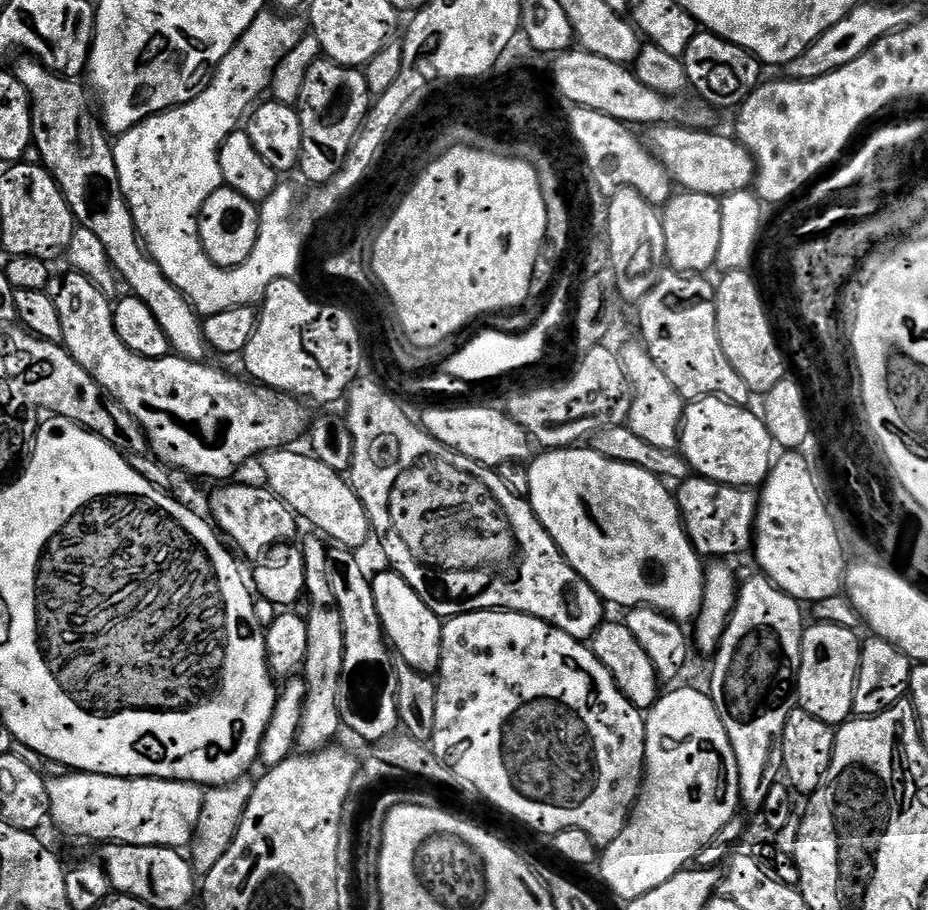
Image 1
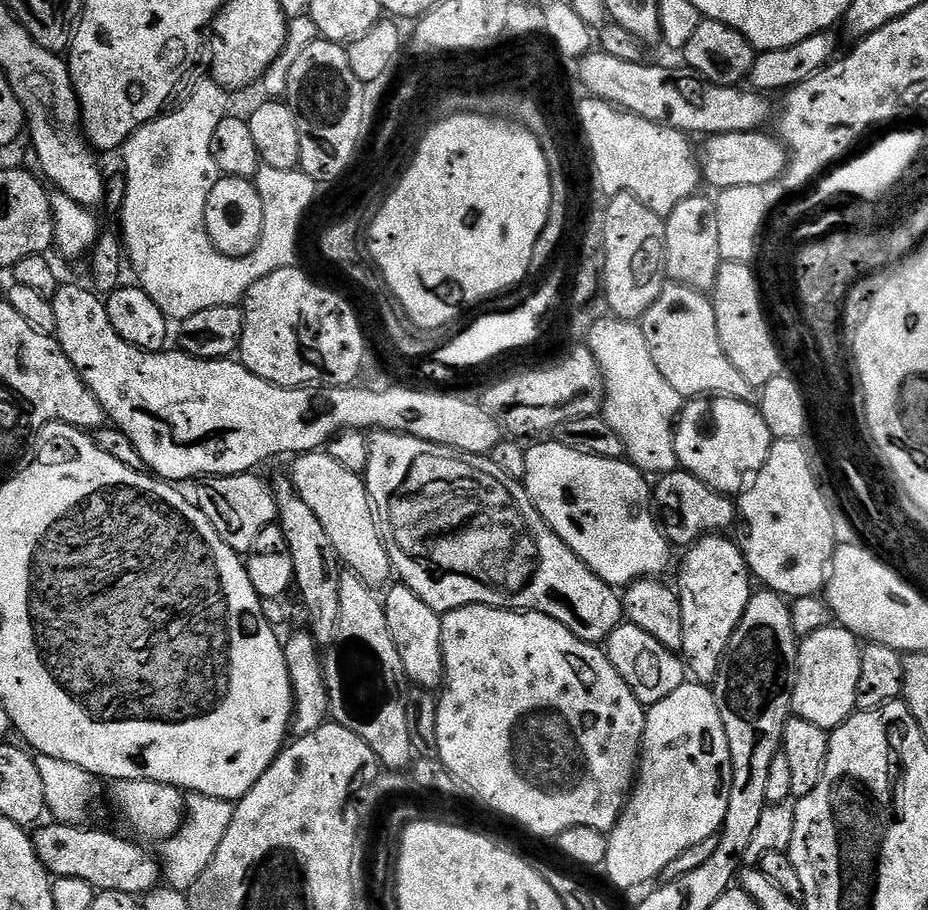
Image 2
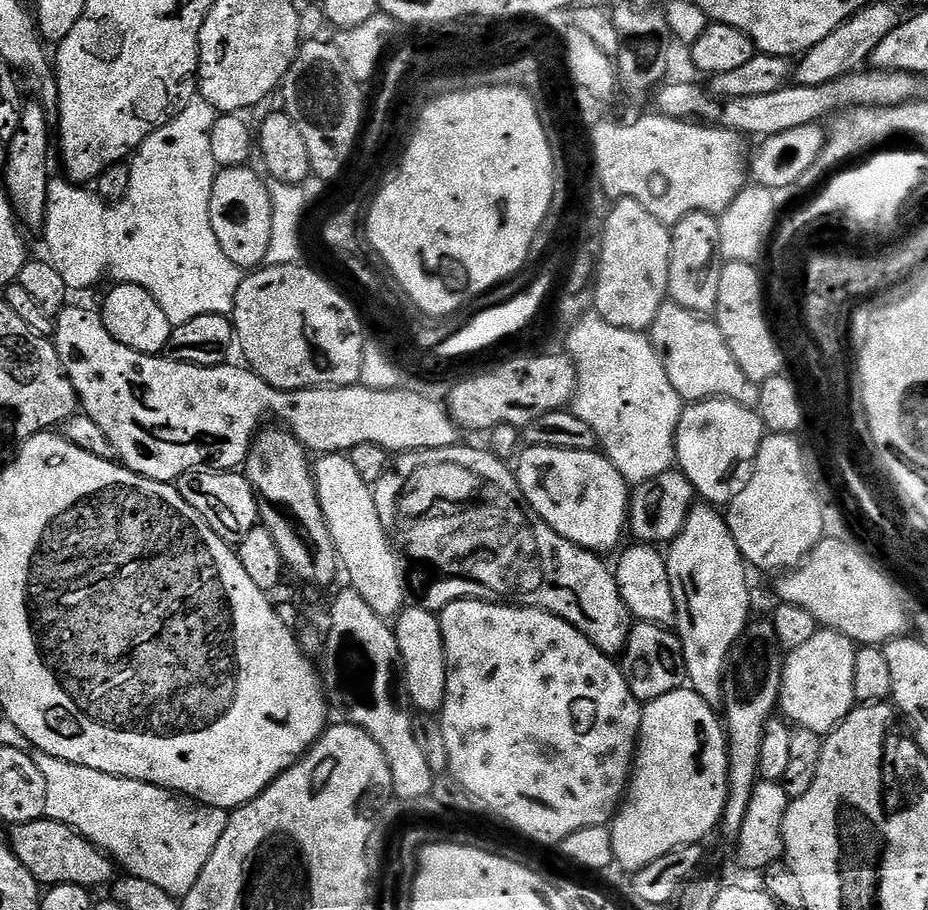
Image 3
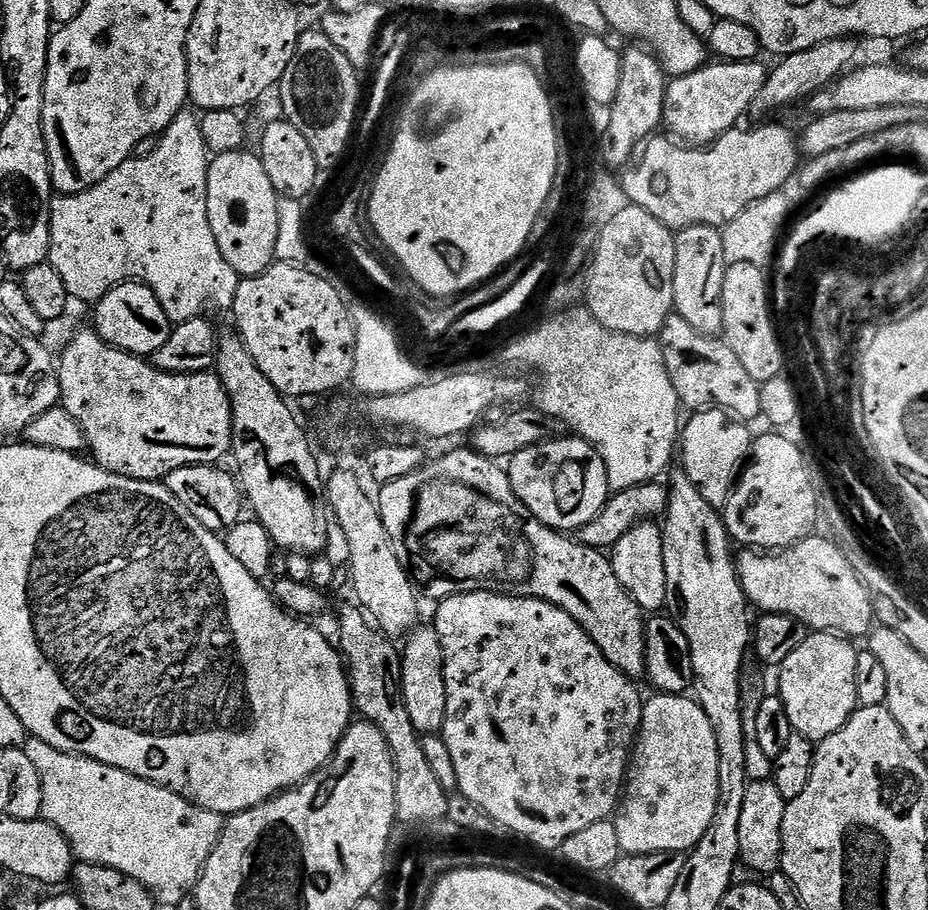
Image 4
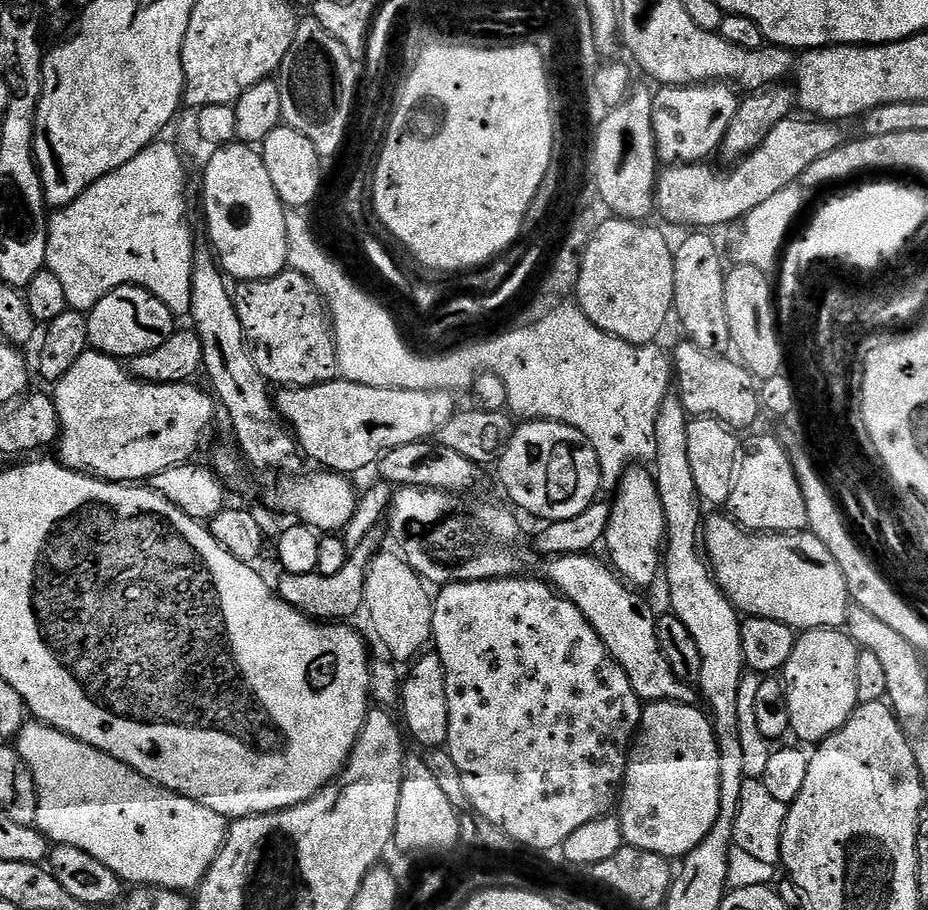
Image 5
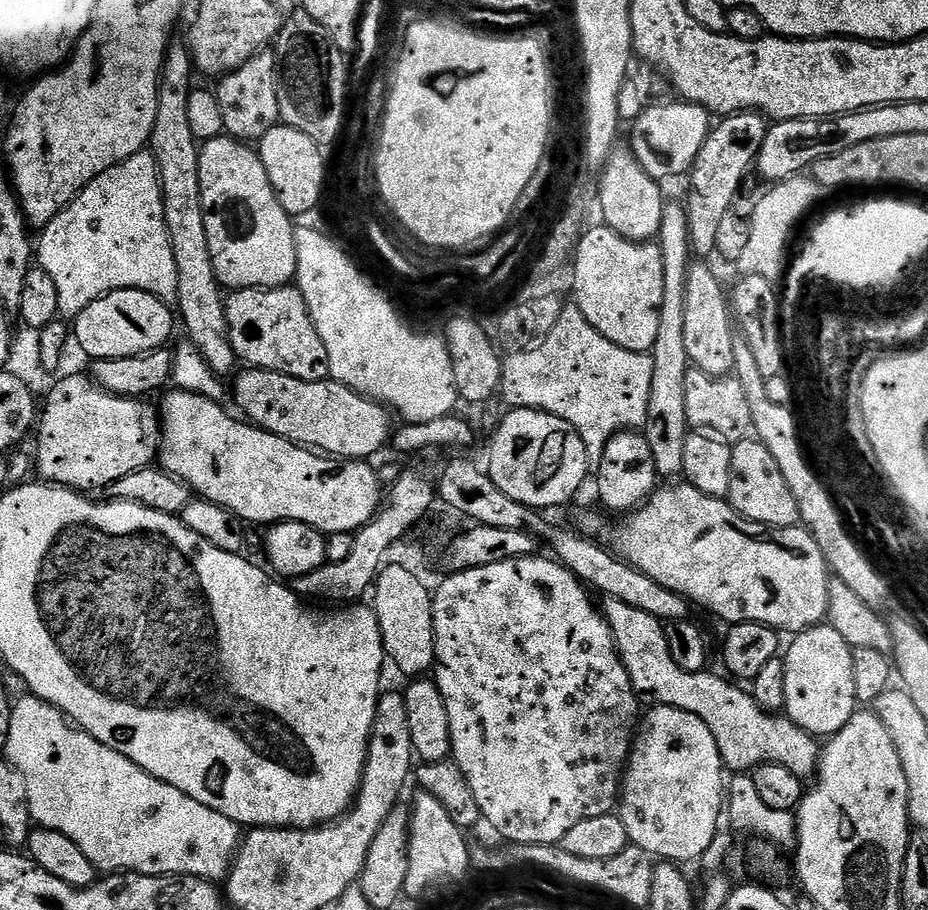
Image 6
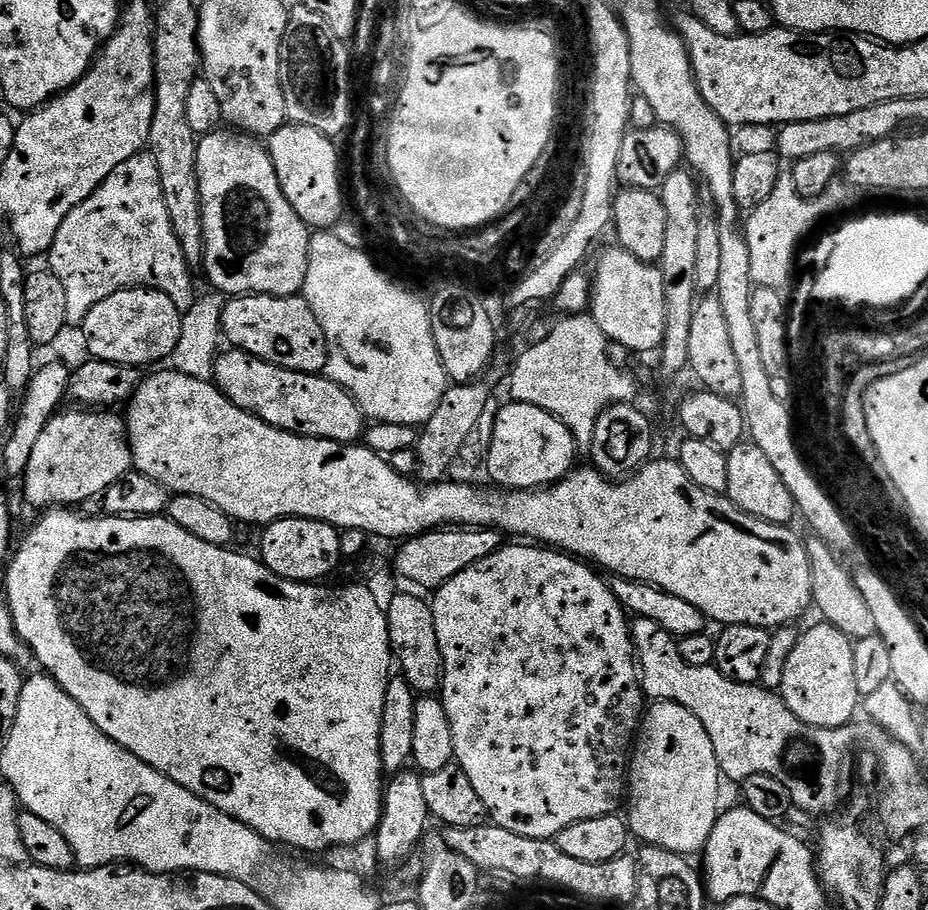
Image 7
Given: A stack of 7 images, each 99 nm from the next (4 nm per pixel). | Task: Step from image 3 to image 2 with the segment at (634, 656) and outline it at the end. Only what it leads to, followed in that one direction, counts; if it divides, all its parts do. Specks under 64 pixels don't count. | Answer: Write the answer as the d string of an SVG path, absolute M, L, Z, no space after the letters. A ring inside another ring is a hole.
M622 622L609 634L606 655L614 670L618 670L622 682L630 686L634 698L638 698L642 705L651 706L662 702L662 698L674 694L674 690L686 682L685 661L677 653L662 646L658 638L653 638L651 634L646 634L646 630L633 624Z

